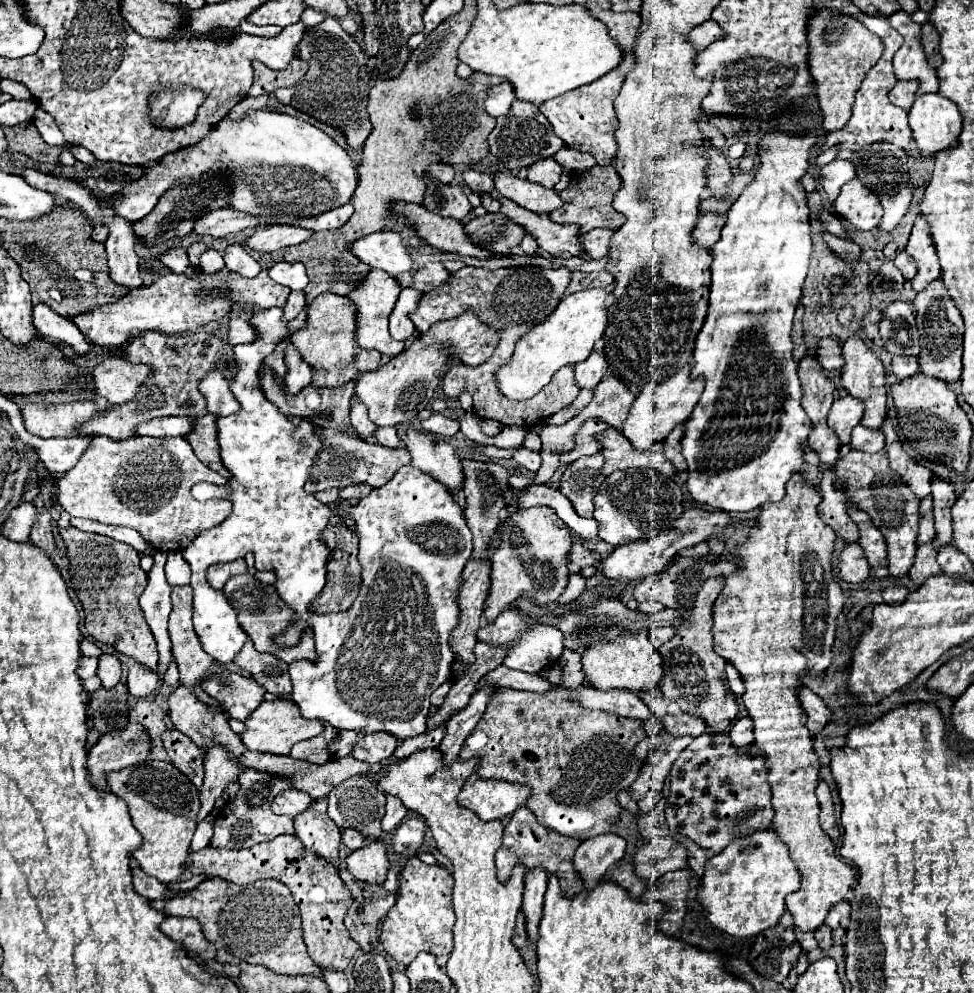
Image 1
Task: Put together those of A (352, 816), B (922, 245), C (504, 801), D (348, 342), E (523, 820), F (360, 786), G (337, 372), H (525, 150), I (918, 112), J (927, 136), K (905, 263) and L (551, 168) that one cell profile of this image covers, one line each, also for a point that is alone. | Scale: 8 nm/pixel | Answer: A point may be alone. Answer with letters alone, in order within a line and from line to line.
A F
B
C
D G
E
H
I J
K
L

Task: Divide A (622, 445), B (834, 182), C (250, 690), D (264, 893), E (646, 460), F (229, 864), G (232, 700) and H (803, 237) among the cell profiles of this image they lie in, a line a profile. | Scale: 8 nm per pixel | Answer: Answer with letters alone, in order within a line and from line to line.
A E
B
C G
D
F
H

